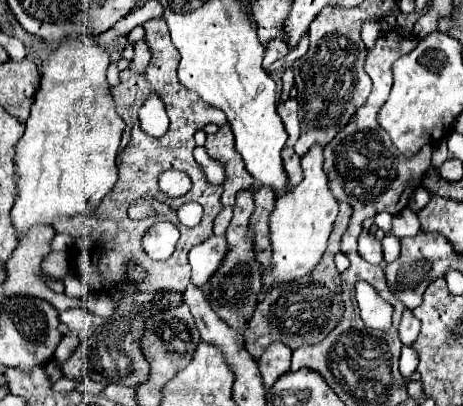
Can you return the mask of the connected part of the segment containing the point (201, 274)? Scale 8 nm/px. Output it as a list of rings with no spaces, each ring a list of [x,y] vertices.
[[[210,237],[208,241],[190,249],[188,261],[192,267],[192,283],[198,285],[208,297],[210,285],[208,279],[214,275],[218,265],[226,255],[226,239],[224,237]]]

